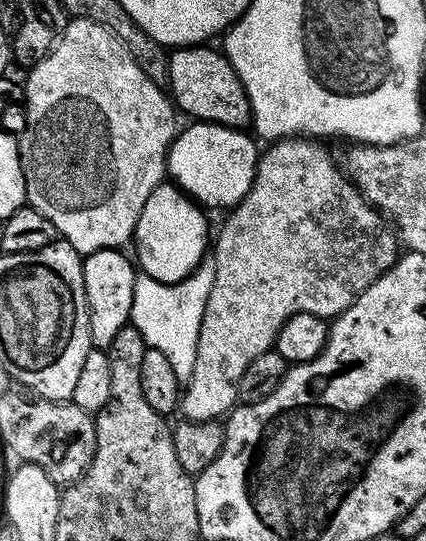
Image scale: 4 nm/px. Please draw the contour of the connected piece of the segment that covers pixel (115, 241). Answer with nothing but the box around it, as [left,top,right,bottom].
[18,17,179,256]

